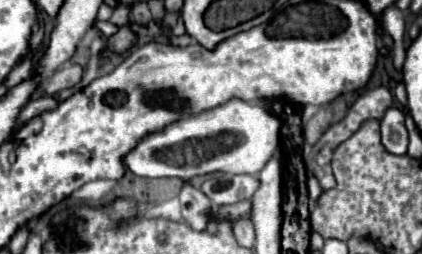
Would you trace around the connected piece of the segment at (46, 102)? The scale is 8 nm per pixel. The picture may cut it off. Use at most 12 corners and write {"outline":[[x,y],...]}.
{"outline":[[54,97],[28,101],[20,111],[18,123],[56,107]]}

